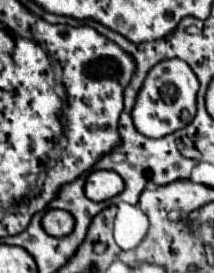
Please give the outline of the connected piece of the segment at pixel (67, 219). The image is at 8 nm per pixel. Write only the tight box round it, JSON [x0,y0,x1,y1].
[42,208,74,236]

